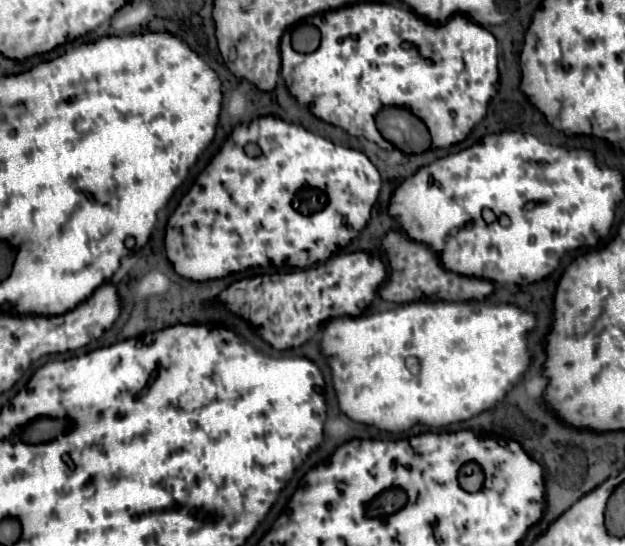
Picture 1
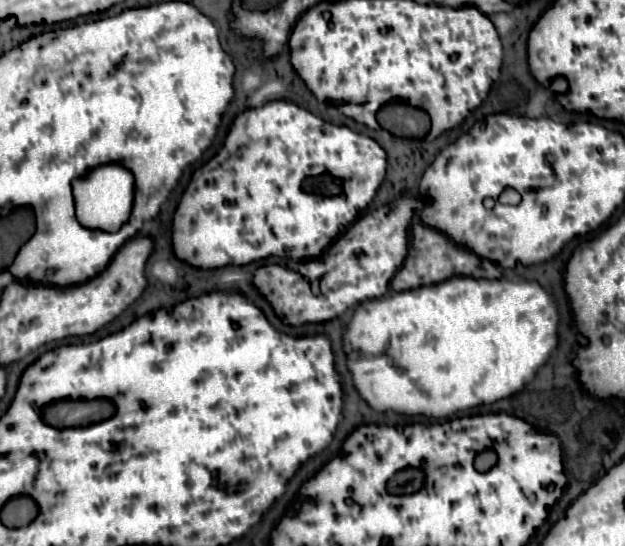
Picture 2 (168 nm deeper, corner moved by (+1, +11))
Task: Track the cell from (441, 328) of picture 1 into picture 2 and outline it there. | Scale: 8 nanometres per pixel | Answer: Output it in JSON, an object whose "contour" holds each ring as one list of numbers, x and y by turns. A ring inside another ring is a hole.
{"contour":[[451,278,441,284,421,286,415,290,395,292,385,298,367,300,359,304,353,312,351,322,343,334,343,350,347,354,347,370,353,376,353,386,359,396,377,412,399,412,407,416,429,416,429,418,445,418,459,410,493,404,501,398,507,398,523,388,527,380,533,380,539,366,547,362,551,352,557,346,557,308,553,298,537,284,537,282,509,282,509,280,483,280,483,278]]}

